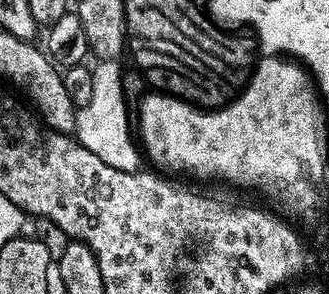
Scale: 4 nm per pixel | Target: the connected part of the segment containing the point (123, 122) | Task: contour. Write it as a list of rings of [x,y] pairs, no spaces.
[[[98,60],[98,63],[93,63],[92,100],[88,100],[88,104],[77,111],[76,142],[88,148],[88,152],[100,156],[104,164],[120,172],[135,172],[141,167],[138,165],[144,162],[144,158],[132,133],[132,114],[131,111],[130,114],[126,111],[126,94],[122,91],[122,70],[118,64],[114,60]]]

